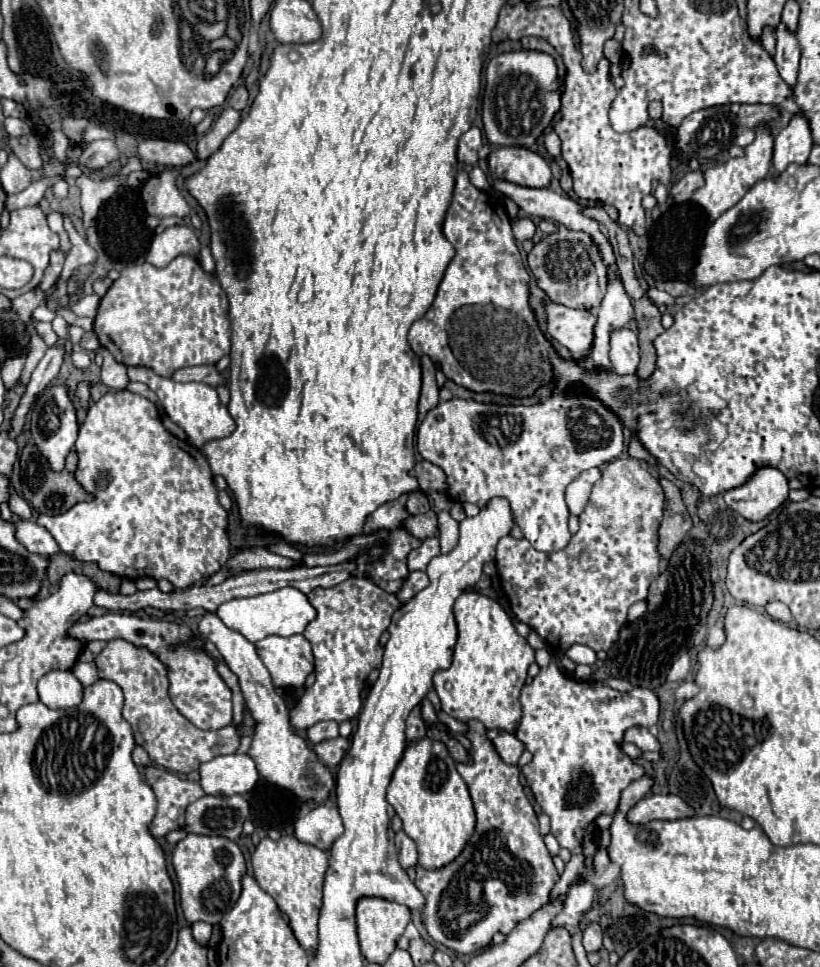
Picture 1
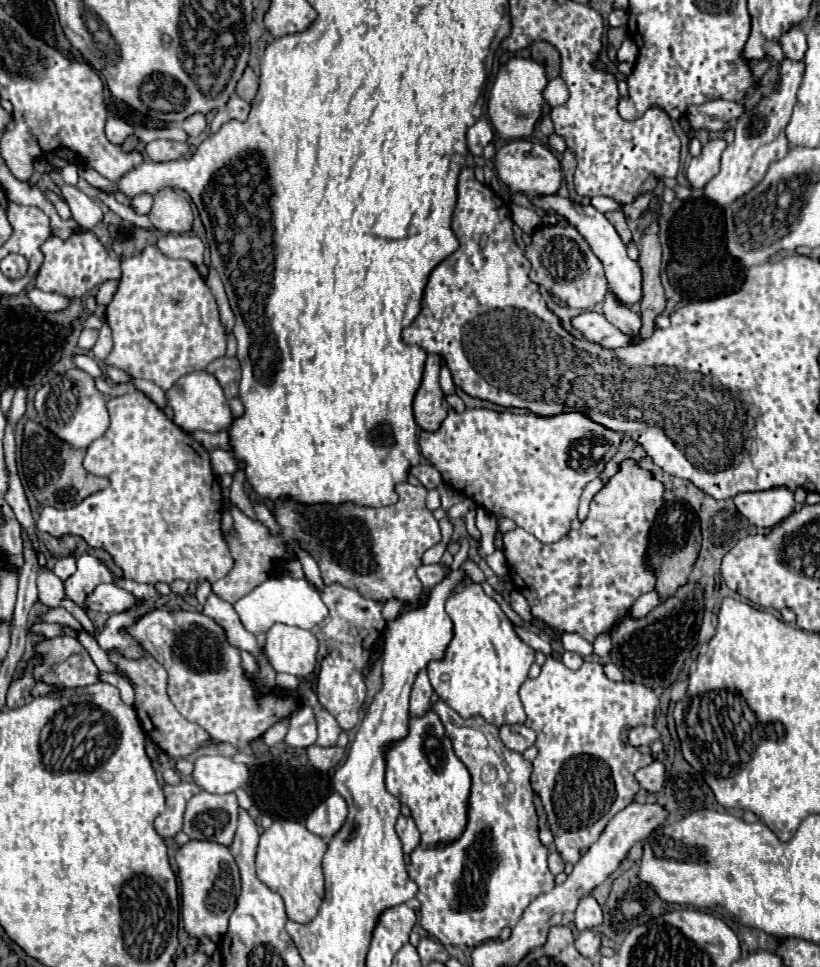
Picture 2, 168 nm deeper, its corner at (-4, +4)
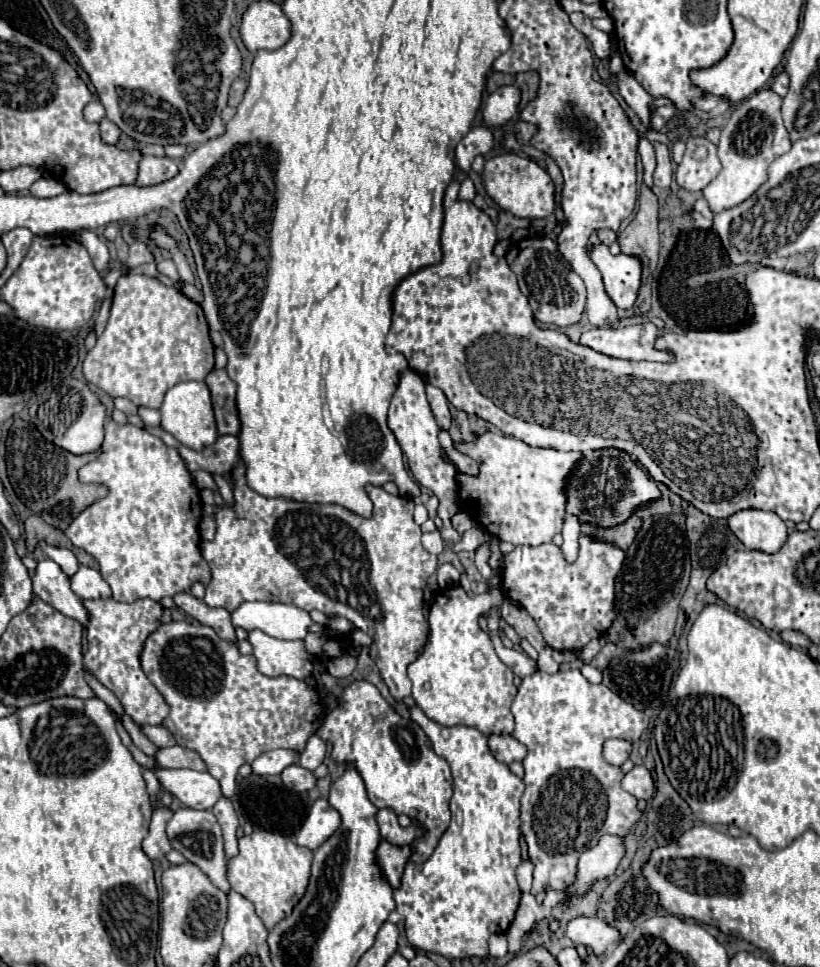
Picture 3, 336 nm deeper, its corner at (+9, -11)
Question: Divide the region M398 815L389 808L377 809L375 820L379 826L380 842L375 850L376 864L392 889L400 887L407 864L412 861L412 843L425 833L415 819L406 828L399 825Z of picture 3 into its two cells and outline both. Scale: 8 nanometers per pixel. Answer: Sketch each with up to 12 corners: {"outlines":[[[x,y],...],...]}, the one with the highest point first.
{"outlines":[[[377,809],[380,837],[404,846],[424,835],[417,820],[404,828],[395,811]],[[380,837],[376,864],[392,889],[400,887],[412,861],[412,843]]]}

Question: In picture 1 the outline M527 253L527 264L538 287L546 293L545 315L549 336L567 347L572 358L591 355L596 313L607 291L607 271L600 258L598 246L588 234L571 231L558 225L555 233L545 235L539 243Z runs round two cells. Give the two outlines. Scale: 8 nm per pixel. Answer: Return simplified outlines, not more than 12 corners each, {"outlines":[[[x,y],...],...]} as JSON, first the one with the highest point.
{"outlines":[[[558,225],[527,253],[549,301],[598,310],[607,271],[588,234]],[[545,300],[549,336],[591,355],[597,316]]]}

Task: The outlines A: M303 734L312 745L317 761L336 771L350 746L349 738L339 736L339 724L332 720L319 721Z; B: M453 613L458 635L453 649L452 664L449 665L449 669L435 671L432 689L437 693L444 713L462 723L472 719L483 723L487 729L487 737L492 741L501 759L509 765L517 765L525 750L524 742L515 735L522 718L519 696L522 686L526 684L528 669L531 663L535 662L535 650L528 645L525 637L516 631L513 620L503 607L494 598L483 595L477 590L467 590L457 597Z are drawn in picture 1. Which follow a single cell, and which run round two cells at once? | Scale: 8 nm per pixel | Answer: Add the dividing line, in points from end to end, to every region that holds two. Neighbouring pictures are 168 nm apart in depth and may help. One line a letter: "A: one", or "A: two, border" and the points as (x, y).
A: two, border (339, 736), (321, 740), (312, 745)
B: two, border (487, 730), (500, 728), (514, 734)

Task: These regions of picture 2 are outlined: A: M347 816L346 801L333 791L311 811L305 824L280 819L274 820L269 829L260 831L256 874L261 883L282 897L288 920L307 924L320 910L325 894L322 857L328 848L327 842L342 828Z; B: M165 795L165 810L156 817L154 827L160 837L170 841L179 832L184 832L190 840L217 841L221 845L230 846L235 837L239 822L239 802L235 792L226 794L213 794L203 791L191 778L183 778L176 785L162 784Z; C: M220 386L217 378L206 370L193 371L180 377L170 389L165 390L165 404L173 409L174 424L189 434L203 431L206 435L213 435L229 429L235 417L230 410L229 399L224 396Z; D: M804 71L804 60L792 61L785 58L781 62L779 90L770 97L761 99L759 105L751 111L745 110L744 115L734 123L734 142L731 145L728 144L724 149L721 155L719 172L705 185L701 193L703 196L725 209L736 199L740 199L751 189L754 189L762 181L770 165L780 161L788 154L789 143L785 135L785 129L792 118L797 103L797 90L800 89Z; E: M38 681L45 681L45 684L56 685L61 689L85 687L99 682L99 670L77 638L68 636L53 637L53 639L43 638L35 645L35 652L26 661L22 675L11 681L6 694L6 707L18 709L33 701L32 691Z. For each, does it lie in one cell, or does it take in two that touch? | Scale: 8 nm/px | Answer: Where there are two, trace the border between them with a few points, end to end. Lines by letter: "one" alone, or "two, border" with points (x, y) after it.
A: two, border (305, 824), (311, 832), (327, 841)
B: two, border (202, 790), (194, 794), (185, 804), (182, 819), (183, 831)
C: one
D: one
E: two, border (35, 652), (42, 658), (40, 663), (32, 670), (32, 675), (37, 681)

